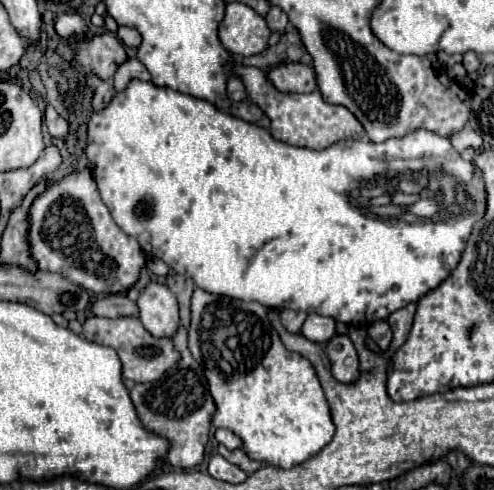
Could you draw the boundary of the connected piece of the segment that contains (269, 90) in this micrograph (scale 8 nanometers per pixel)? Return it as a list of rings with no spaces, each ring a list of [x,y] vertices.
[[[234,60],[230,62],[230,68],[236,76],[242,78],[248,98],[270,118],[270,134],[276,140],[292,144],[292,146],[324,150],[338,140],[344,140],[344,138],[360,140],[366,136],[362,124],[356,120],[356,116],[348,108],[324,102],[318,90],[310,94],[284,94],[284,92],[276,92],[276,88],[268,84],[266,74],[260,72],[258,68],[242,66],[240,62],[234,64]]]

